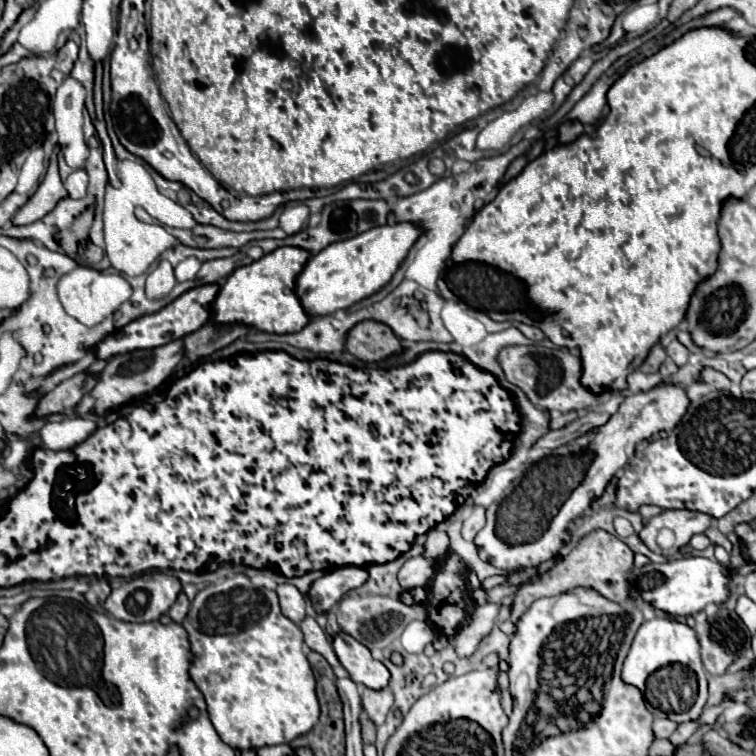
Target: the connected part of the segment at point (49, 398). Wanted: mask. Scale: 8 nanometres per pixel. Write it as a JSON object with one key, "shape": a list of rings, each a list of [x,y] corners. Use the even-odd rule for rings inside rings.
{"shape":[[[84,372],[60,382],[52,392],[44,394],[38,400],[34,416],[44,418],[50,414],[64,414],[64,412],[72,410],[72,406],[76,406],[80,402],[80,398],[94,388],[94,384],[96,384],[96,376],[84,374]]]}

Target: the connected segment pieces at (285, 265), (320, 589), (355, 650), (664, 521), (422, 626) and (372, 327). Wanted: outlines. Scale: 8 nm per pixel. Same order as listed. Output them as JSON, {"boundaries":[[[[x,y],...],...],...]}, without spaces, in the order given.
{"boundaries":[[[[284,246],[276,248],[274,252],[262,256],[260,260],[248,266],[236,268],[220,286],[212,302],[212,322],[218,326],[242,324],[274,334],[292,334],[296,330],[302,330],[308,324],[310,316],[306,316],[294,290],[296,278],[302,272],[308,258],[310,254],[304,254],[304,250]]],[[[342,566],[342,568],[336,568],[332,572],[326,572],[322,578],[318,578],[316,582],[312,582],[310,590],[308,590],[308,596],[312,598],[320,598],[320,604],[318,604],[318,614],[326,614],[330,612],[338,600],[352,588],[358,588],[366,582],[368,578],[368,572],[364,568],[358,568],[358,566]]],[[[340,632],[338,636],[334,636],[334,650],[354,682],[360,682],[372,690],[384,690],[388,686],[388,668],[382,662],[374,660],[366,646]]],[[[662,510],[658,516],[650,518],[650,522],[642,528],[640,538],[644,540],[644,544],[662,554],[664,550],[658,548],[656,544],[656,536],[660,528],[670,528],[676,534],[676,544],[670,548],[670,554],[676,554],[682,546],[686,546],[690,542],[692,536],[702,534],[710,524],[714,522],[714,518],[710,514],[704,512],[694,512],[694,510]]],[[[414,620],[414,622],[408,624],[408,628],[404,630],[400,640],[402,640],[402,646],[404,646],[406,652],[420,654],[424,650],[424,646],[434,640],[434,632],[426,622]]],[[[372,320],[358,322],[346,334],[346,350],[362,362],[378,362],[386,356],[400,352],[400,340],[388,326]]]]}

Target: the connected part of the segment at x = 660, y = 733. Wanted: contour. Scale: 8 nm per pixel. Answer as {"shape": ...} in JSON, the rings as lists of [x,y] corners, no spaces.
{"shape":[[[658,718],[658,720],[652,722],[652,730],[654,730],[656,738],[670,738],[670,734],[676,730],[676,722]]]}

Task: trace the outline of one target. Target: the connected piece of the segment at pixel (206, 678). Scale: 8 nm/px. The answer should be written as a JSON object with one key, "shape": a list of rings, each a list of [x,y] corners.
{"shape":[[[234,574],[220,584],[210,584],[196,594],[190,612],[182,626],[190,636],[194,662],[190,676],[206,698],[210,720],[218,736],[232,748],[248,750],[274,744],[288,744],[306,734],[318,722],[320,704],[316,696],[316,680],[302,652],[304,634],[288,620],[278,606],[278,596],[272,590],[256,588],[248,576]]]}

